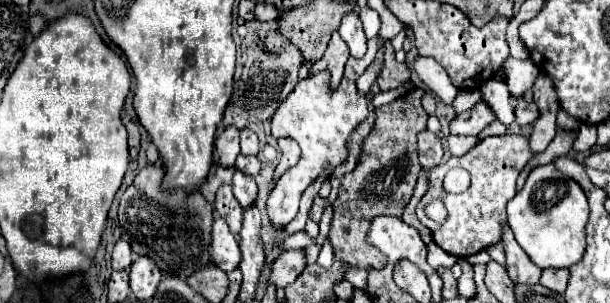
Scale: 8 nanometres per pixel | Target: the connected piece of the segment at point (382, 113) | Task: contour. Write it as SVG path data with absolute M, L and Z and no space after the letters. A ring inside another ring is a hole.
M412 88L406 96L376 108L376 124L372 126L370 134L362 142L358 164L352 172L344 174L342 178L338 198L332 204L334 216L332 216L328 240L334 242L336 258L350 266L382 268L376 266L382 254L366 246L364 236L374 216L384 214L384 216L402 218L404 206L412 198L418 174L422 170L416 136L426 128L426 120L428 120L428 114L420 104L424 94L426 92L422 88Z

